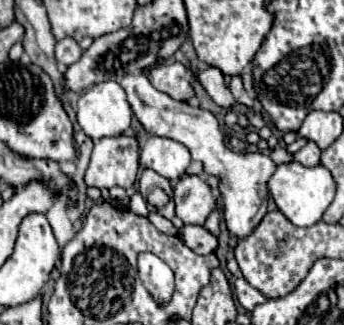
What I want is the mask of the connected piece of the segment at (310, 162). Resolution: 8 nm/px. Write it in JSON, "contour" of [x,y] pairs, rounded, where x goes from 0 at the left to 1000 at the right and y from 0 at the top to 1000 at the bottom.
{"contour":[[[898,434],[875,465],[863,465],[852,483],[858,483],[858,495],[869,495],[881,514],[916,514],[916,508],[927,508],[927,477],[933,477],[933,458],[910,440],[910,434]]]}

